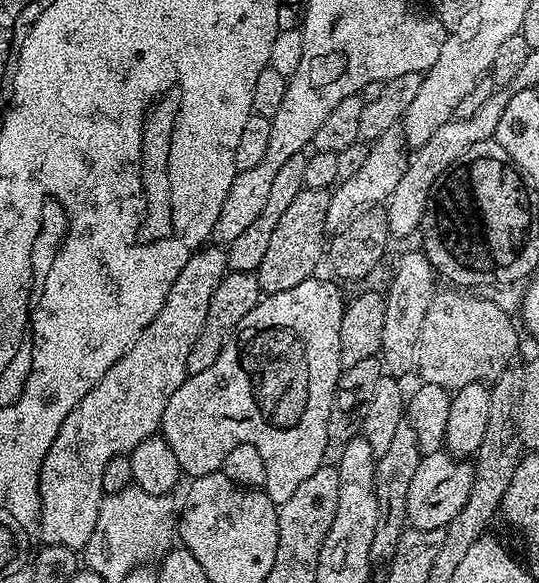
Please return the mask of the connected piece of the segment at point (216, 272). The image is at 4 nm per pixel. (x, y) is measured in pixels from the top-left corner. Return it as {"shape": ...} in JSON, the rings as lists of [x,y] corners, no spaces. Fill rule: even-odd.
{"shape":[[[221,247],[209,248],[202,248],[191,259],[187,259],[187,267],[179,271],[179,279],[175,279],[167,295],[167,303],[163,303],[157,318],[106,371],[103,379],[99,379],[99,383],[95,383],[95,387],[91,387],[91,391],[79,399],[75,411],[63,419],[63,427],[59,427],[59,435],[55,435],[55,443],[51,443],[51,451],[47,451],[47,459],[43,459],[43,467],[39,471],[39,537],[44,544],[84,550],[87,539],[91,539],[91,531],[95,531],[95,519],[99,515],[103,496],[103,467],[107,467],[111,459],[128,455],[140,441],[154,436],[160,430],[167,399],[175,395],[189,373],[187,355],[191,355],[191,347],[195,347],[195,339],[199,339],[203,331],[211,295],[215,295],[215,287],[219,287],[227,272],[226,250]]]}

